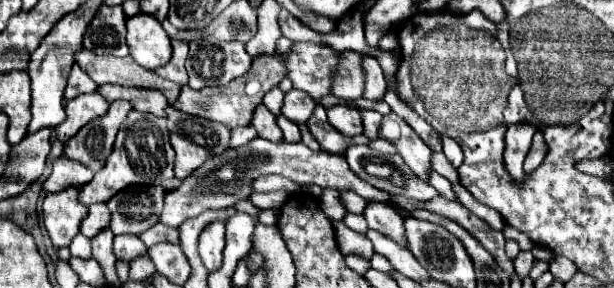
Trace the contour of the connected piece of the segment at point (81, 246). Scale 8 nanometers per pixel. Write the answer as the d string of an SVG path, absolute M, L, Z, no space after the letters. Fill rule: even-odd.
M78 233L78 235L74 237L74 241L70 243L70 253L72 253L74 257L82 257L82 259L90 257L90 239L84 237L82 233Z

